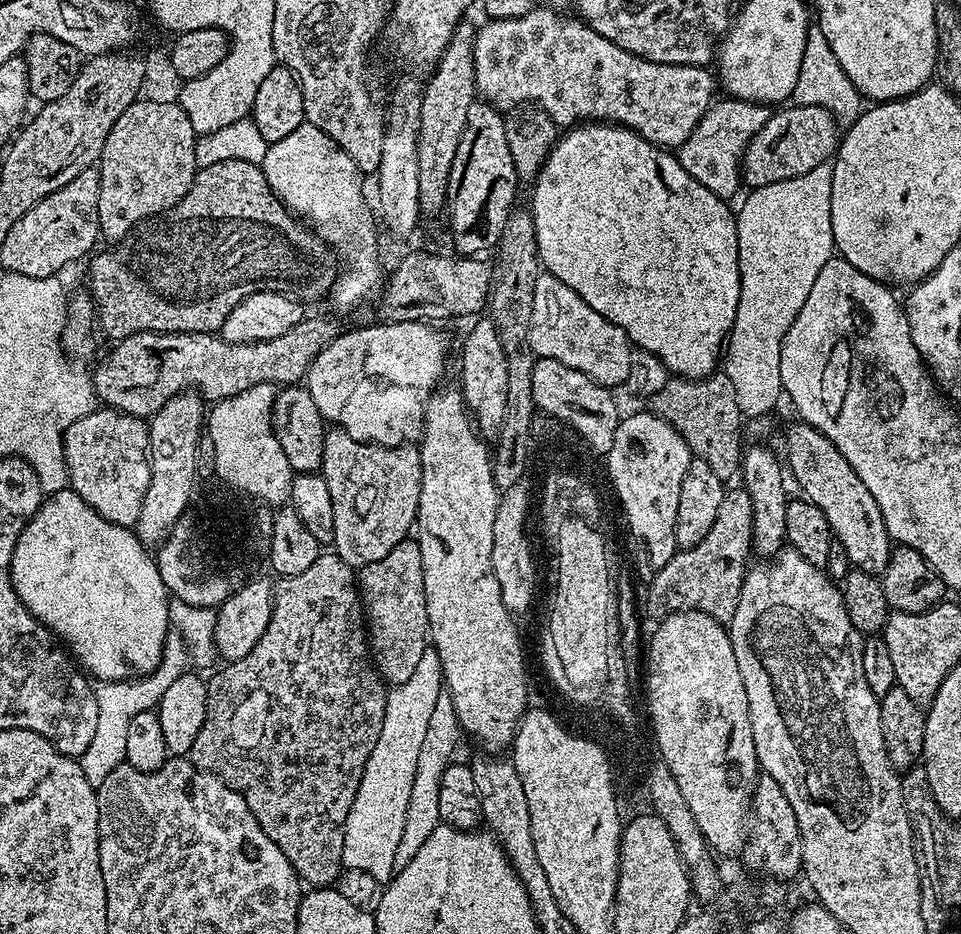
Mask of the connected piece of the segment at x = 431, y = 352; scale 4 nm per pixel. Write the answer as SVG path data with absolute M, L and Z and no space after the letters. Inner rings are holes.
M418 320L379 323L337 334L334 342L330 342L330 346L326 346L308 368L306 387L325 421L350 434L350 438L387 448L416 444L424 434L428 399L441 387L440 379L448 364L448 336L436 329L439 327Z

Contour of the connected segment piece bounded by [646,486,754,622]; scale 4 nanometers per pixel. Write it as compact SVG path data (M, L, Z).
M729 487L722 498L722 506L718 506L718 518L714 518L714 526L710 526L710 534L706 534L706 538L702 538L698 546L677 550L674 558L666 562L666 566L655 569L646 588L646 600L652 603L660 614L682 612L686 608L693 608L710 614L715 620L731 622L734 618L734 610L738 610L738 598L744 585L744 576L750 567L748 555L751 557L753 552L750 496L744 492L743 487Z

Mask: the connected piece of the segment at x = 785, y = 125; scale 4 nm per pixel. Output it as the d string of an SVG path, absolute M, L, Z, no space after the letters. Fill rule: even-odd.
M810 105L781 107L773 111L766 126L750 138L742 161L743 183L749 189L761 188L770 186L770 182L786 182L786 178L807 174L814 166L827 164L835 157L841 139L838 121L826 109Z

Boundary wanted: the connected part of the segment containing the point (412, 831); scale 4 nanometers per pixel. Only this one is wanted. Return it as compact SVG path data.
M441 690L438 702L434 702L422 746L418 749L418 767L414 770L414 786L410 786L410 802L406 806L406 826L402 826L402 842L398 842L398 851L394 854L397 870L406 867L410 858L414 858L414 854L418 854L419 848L426 843L426 838L441 827L438 794L442 790L442 774L446 774L446 766L457 759L456 747L460 744L460 736L462 729L458 714L454 714L454 702L447 690Z

